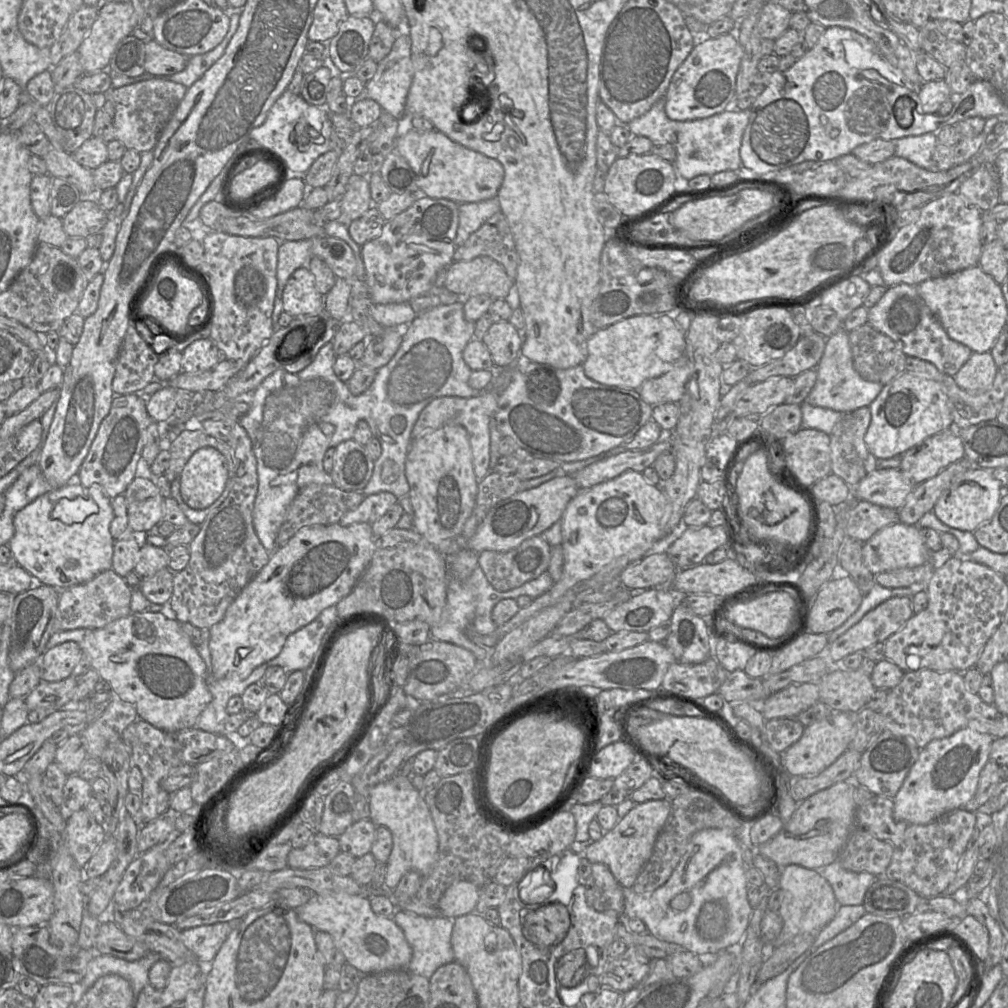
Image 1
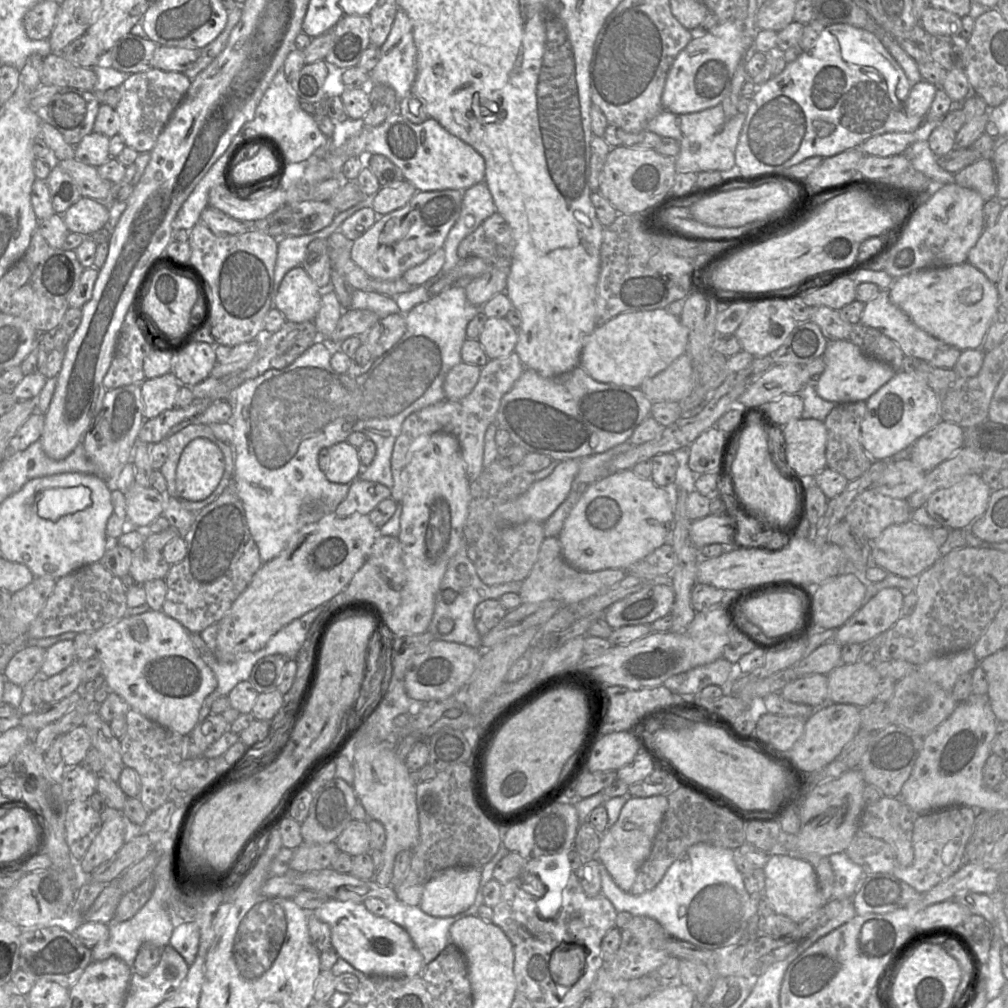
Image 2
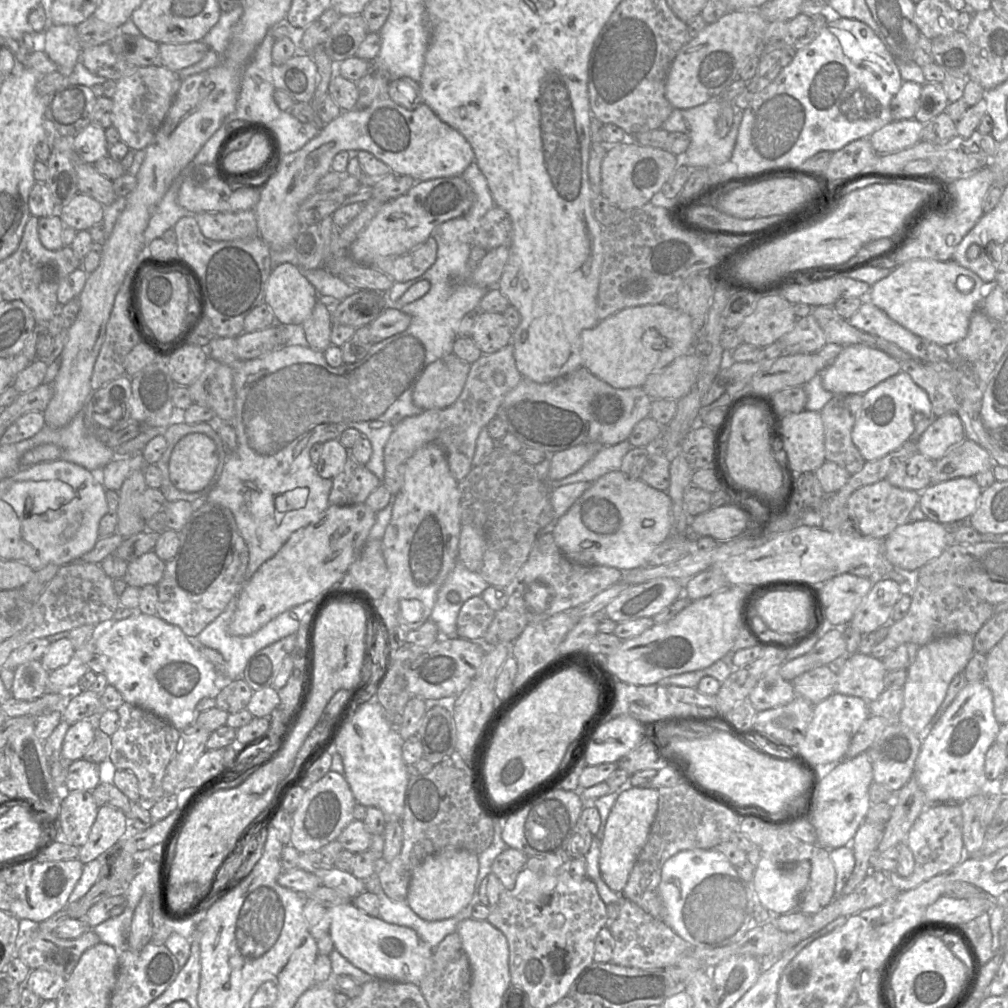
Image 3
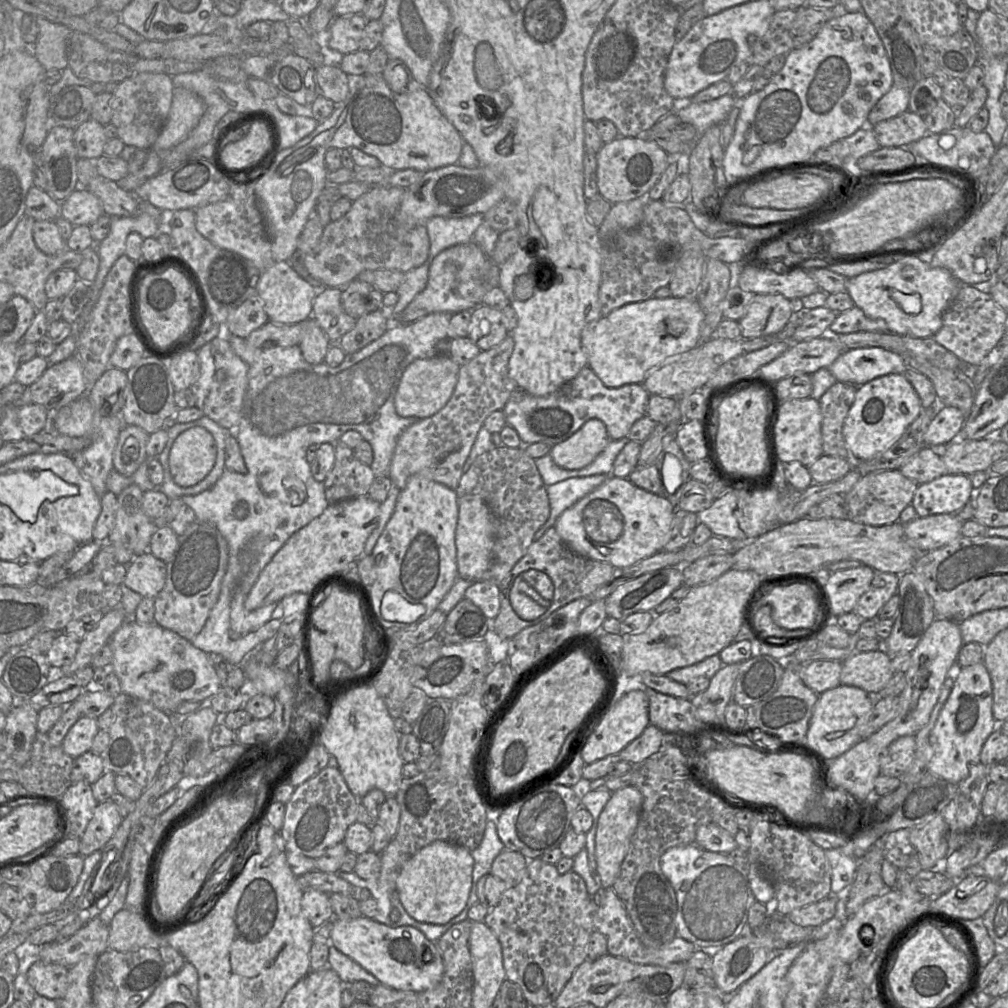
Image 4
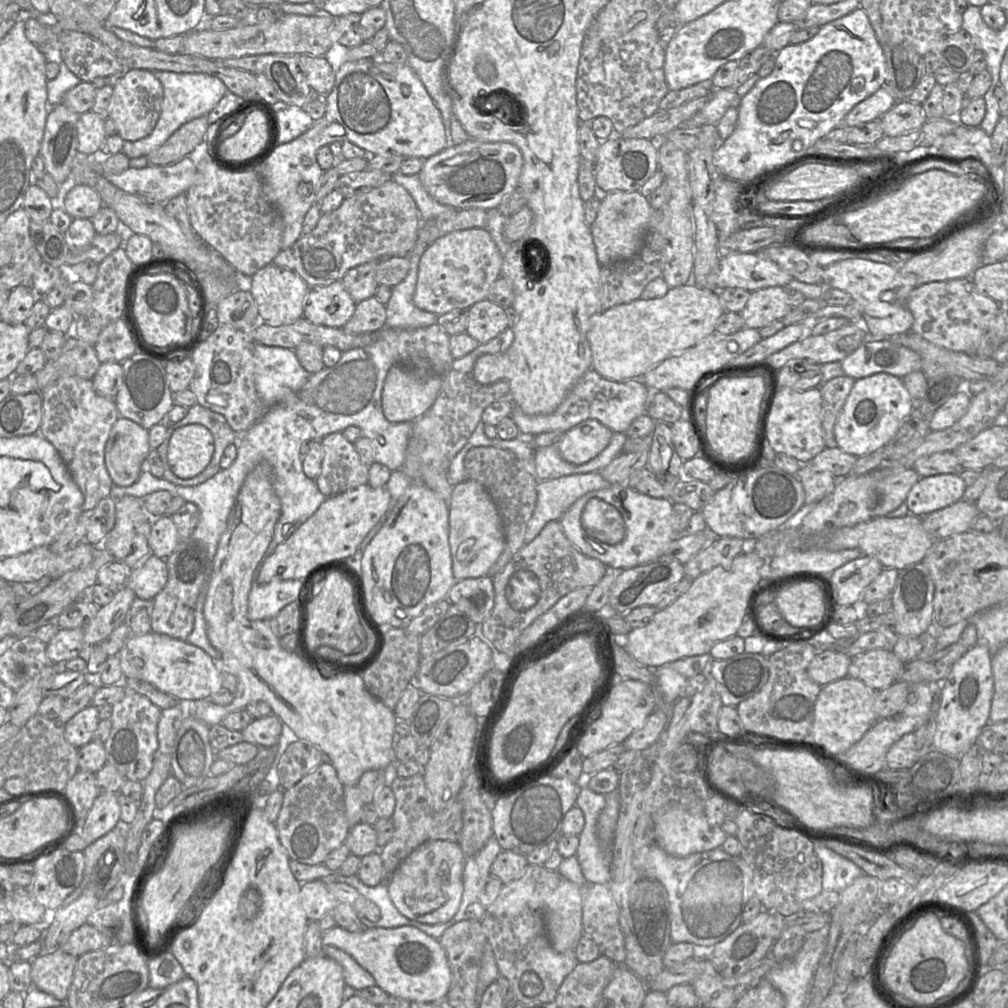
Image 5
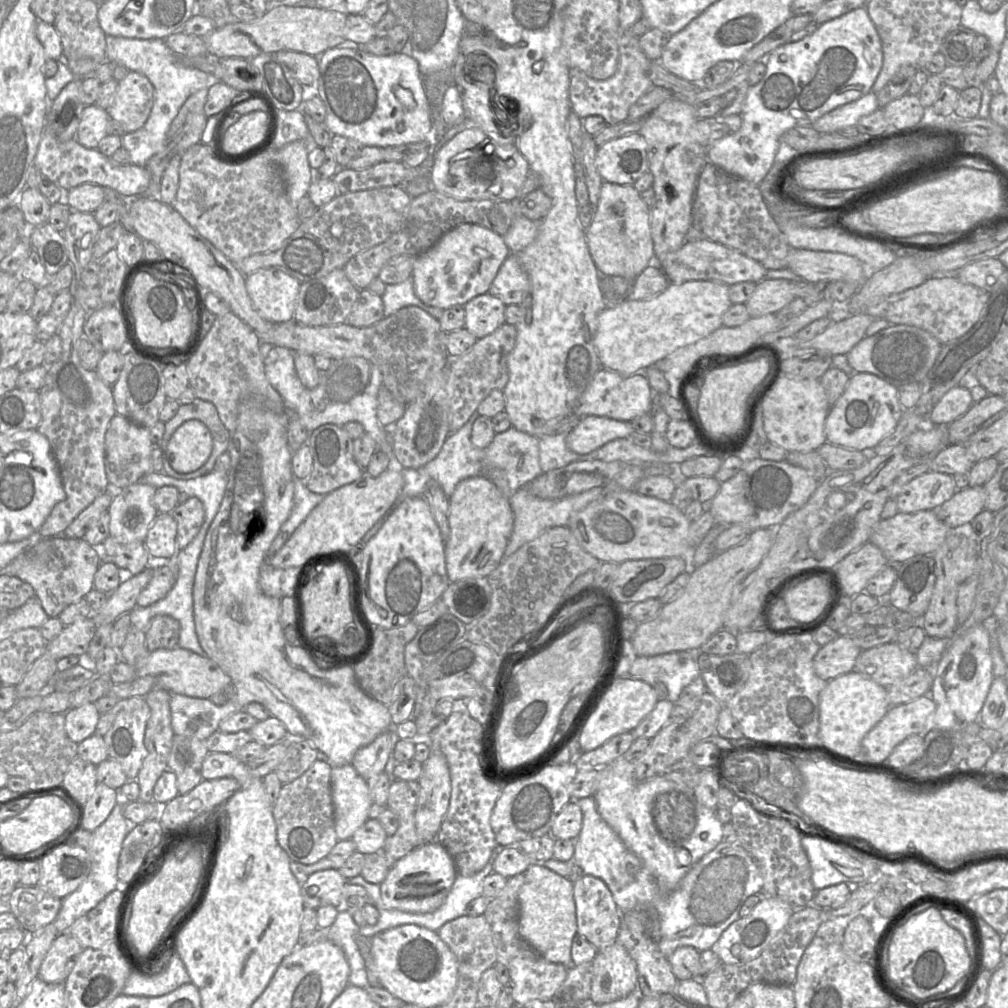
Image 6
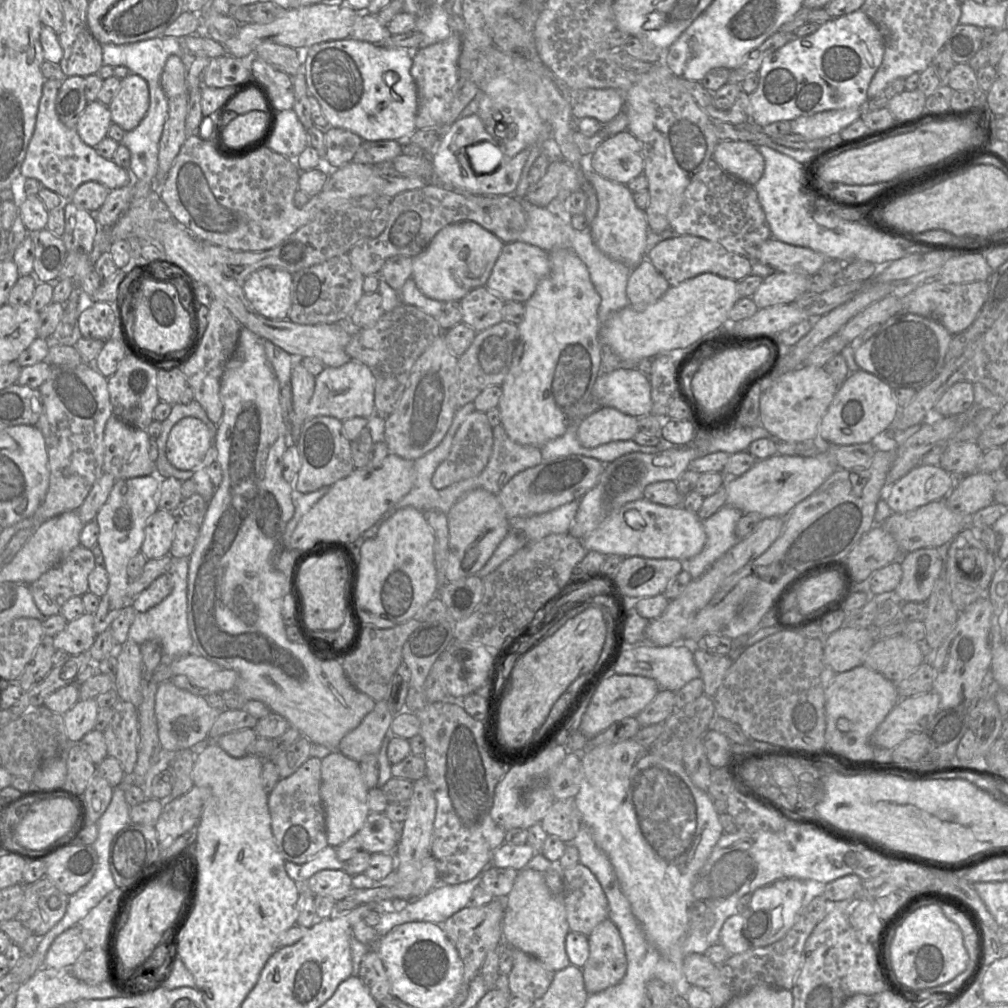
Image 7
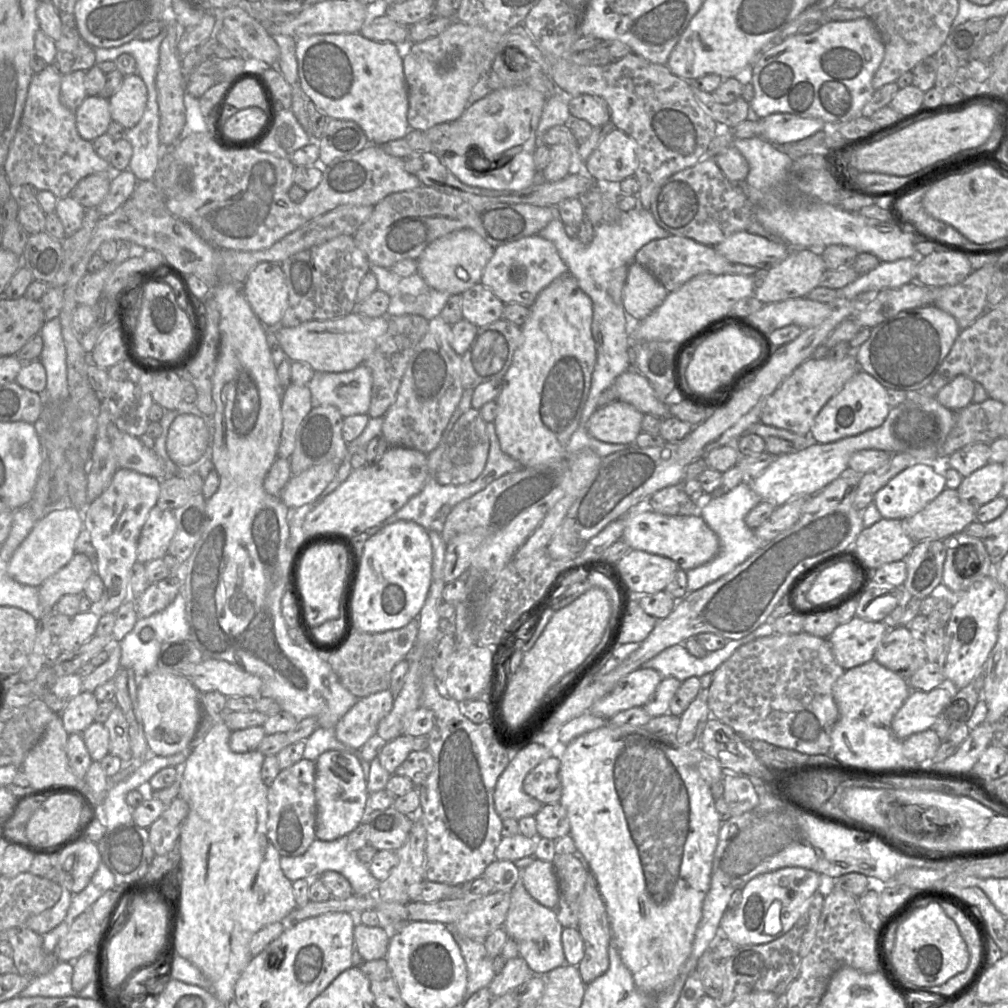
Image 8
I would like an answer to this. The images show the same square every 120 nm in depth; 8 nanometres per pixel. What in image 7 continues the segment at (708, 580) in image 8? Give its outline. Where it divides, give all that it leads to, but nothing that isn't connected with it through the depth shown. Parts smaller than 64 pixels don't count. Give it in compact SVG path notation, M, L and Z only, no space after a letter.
M726 504L703 521L706 533L704 548L685 563L685 569L690 573L692 579L700 577L738 542L735 527L743 514L737 508Z

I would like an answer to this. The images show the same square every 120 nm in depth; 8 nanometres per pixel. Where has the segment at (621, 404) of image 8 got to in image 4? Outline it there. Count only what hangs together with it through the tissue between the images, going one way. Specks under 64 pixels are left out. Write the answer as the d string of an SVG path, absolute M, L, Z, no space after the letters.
M593 418L568 439L554 445L549 454L557 466L579 470L591 464L609 441L605 424Z

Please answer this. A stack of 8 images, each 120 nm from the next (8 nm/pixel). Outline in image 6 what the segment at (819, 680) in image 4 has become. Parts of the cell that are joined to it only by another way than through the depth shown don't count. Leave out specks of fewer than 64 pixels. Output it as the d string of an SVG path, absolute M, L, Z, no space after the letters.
M840 635L821 646L813 660L815 674L825 681L854 670L862 649L852 637Z

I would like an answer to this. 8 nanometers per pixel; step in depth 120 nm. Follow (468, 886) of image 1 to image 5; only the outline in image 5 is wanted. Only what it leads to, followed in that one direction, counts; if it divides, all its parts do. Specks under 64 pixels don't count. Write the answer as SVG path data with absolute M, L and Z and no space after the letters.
M427 841L407 856L388 880L389 896L406 918L424 924L451 920L457 913L463 893L465 855L457 842Z

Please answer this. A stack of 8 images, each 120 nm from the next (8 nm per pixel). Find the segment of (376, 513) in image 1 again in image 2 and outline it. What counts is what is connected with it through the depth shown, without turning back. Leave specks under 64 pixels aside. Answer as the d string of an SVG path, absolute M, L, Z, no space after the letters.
M357 478L349 485L346 498L338 504L334 514L346 518L354 513L369 513L384 499L391 498L391 490L376 482Z

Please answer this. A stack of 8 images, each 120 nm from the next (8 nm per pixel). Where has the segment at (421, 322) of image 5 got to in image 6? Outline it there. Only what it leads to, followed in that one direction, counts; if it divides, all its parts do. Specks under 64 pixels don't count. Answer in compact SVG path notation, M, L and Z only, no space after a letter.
M412 275L402 283L386 285L385 292L381 297L384 303L385 317L407 306L417 306L438 320L443 315L443 309L429 306L417 297L414 292Z

